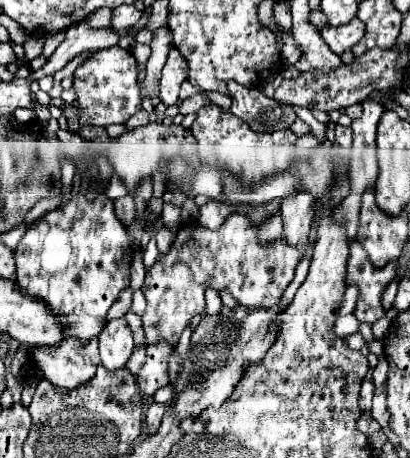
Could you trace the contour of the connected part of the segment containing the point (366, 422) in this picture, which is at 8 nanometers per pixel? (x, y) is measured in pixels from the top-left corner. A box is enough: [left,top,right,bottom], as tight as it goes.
[357,411,382,436]

